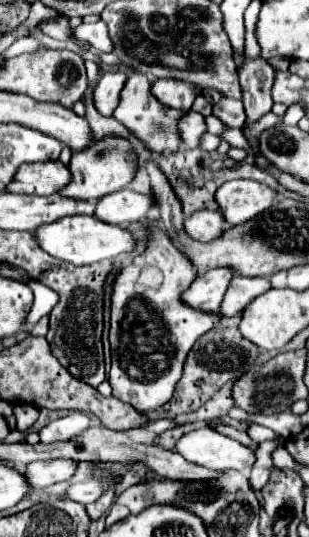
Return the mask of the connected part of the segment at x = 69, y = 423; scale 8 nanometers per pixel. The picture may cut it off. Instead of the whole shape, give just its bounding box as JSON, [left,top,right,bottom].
[39,411,91,445]

